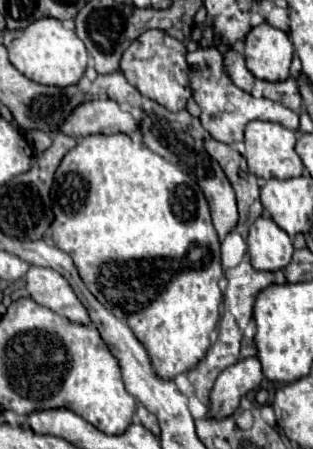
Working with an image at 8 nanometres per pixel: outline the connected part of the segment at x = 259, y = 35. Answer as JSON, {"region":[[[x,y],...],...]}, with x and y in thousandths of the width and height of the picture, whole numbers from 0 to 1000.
{"region":[[[853,47],[808,60],[783,82],[789,154],[847,180],[904,180],[923,171],[936,96],[923,78]]]}

